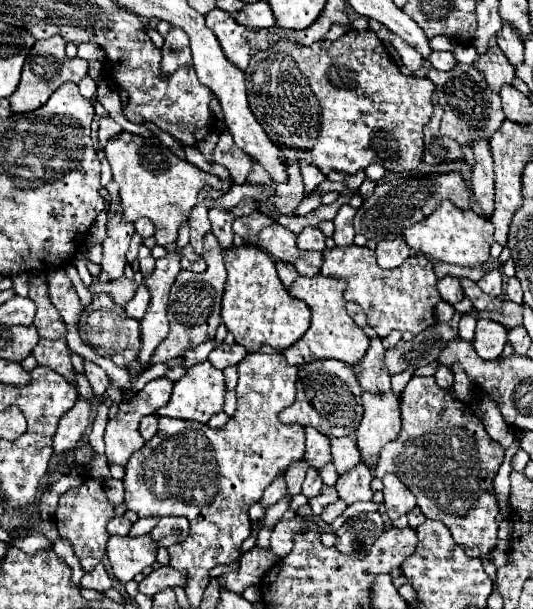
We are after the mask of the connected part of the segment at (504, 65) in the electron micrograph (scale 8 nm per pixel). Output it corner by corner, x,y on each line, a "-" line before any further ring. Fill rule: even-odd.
498,46
488,48
486,56
476,56
474,66
484,74
488,86
494,92
498,92
504,84
512,84
514,80
514,66
508,62
508,58

